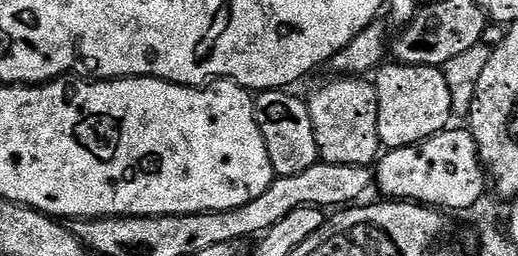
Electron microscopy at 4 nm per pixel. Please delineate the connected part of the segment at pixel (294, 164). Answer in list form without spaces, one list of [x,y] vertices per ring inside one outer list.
[[[288,89],[262,90],[254,97],[253,111],[263,132],[263,144],[267,144],[267,156],[276,177],[299,176],[319,162],[315,128],[311,124],[309,103],[304,97],[296,98]]]

